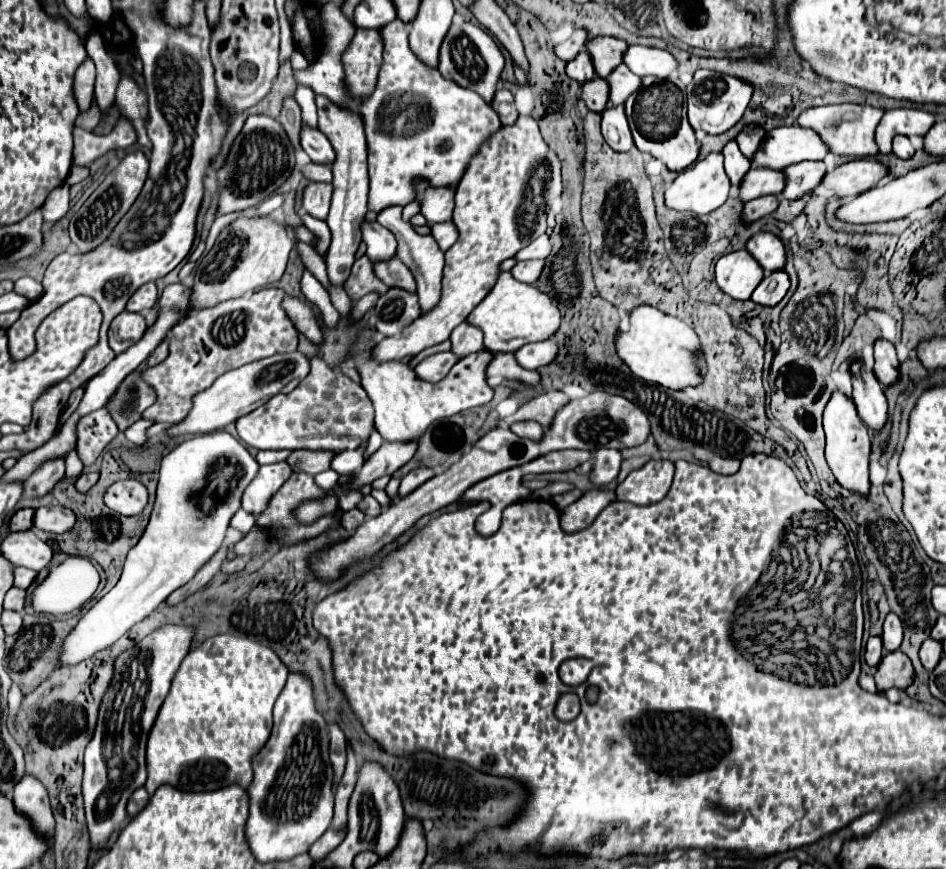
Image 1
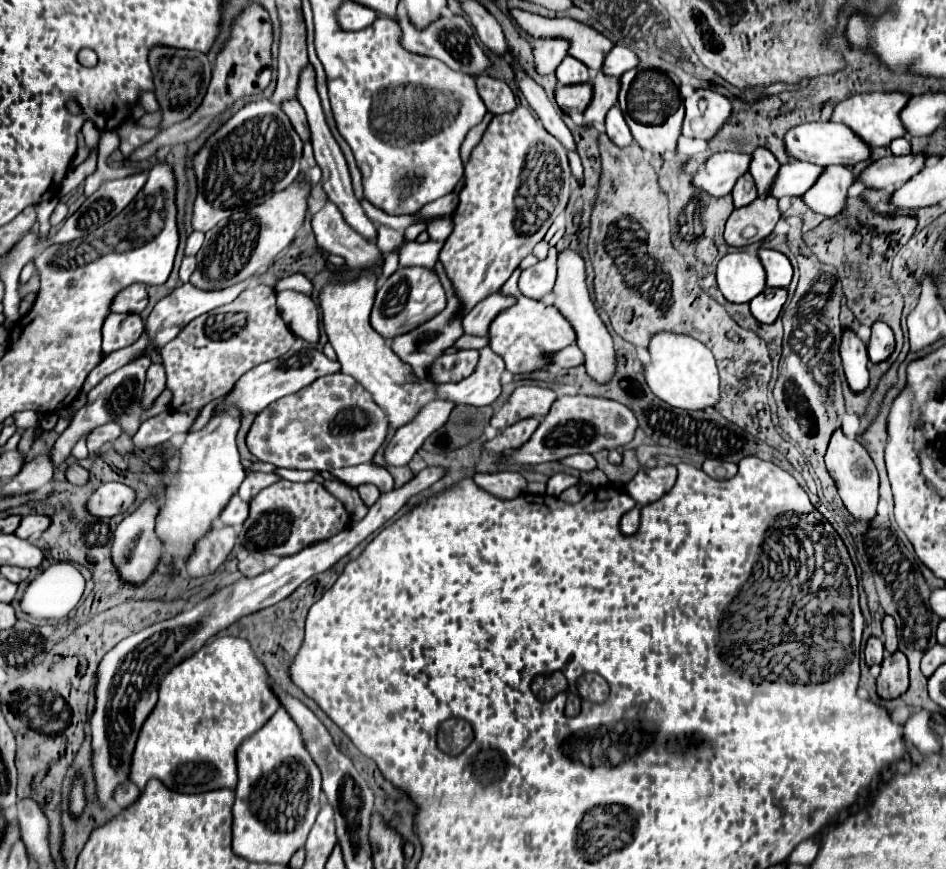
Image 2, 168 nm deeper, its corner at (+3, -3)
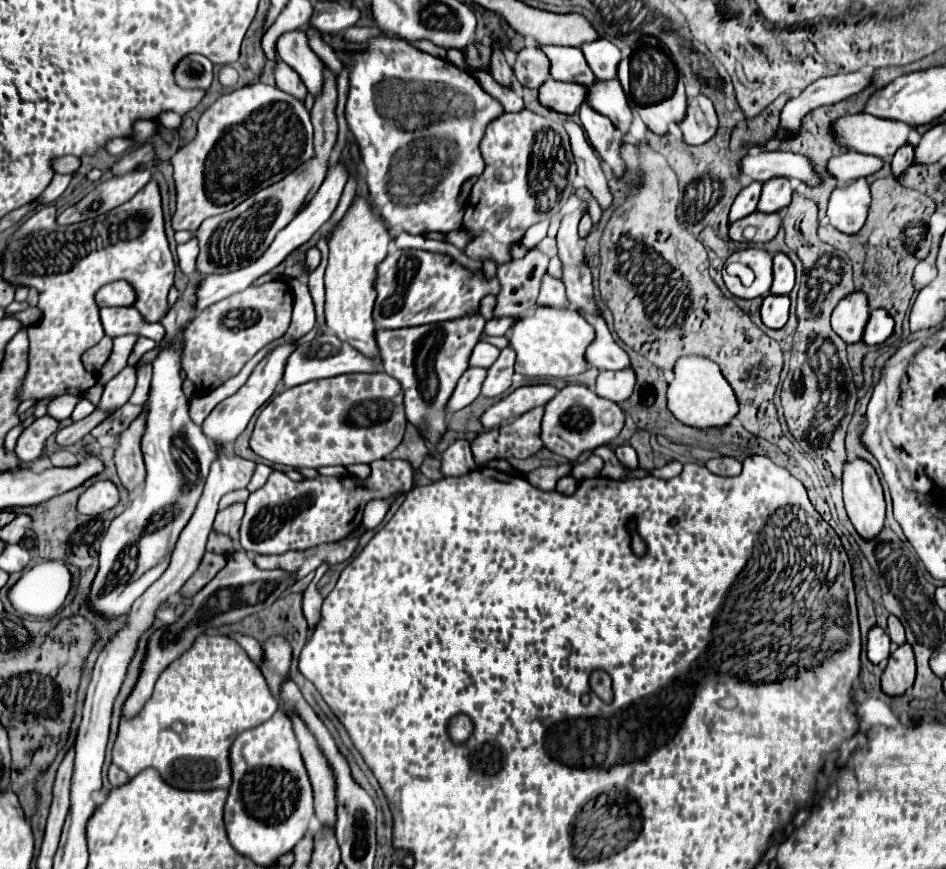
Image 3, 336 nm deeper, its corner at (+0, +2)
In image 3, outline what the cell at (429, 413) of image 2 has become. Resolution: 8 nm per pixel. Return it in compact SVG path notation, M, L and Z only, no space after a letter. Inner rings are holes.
M470 367L458 381L452 397L446 403L446 413L454 413L464 409L466 405L470 405L478 395L480 395L480 385L484 381L486 369L480 367Z

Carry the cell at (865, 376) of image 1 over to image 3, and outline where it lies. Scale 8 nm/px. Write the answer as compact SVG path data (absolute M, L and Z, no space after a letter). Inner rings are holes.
M856 291L836 305L832 313L832 329L844 339L846 345L854 345L862 341L868 317L870 309L866 303L866 295Z

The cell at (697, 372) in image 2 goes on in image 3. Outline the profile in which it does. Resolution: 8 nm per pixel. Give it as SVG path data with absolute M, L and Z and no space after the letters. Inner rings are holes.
M684 355L674 363L674 377L668 383L666 397L668 409L676 415L676 419L700 429L726 425L738 411L736 395L724 379L720 367L710 359L704 359L704 355Z

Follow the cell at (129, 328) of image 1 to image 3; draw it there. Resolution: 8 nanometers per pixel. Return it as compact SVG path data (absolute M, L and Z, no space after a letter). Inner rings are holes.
M104 307L100 309L100 319L106 335L112 339L122 335L140 335L160 343L164 337L164 327L160 323L148 323L136 307Z

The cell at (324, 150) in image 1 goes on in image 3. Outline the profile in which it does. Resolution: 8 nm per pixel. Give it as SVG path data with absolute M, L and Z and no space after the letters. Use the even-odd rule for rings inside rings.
M280 59L276 61L276 87L300 101L304 101L306 93L308 93L304 83L300 81L300 77L286 63L280 63Z

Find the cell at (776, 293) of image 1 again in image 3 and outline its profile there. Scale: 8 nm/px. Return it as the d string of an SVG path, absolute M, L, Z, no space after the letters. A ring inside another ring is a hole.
M766 295L762 301L762 321L770 329L780 329L788 321L788 307L790 307L790 297L788 295Z

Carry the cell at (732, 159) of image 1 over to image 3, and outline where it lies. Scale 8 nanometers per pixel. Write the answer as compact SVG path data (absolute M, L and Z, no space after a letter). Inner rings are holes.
M754 181L754 183L746 185L738 193L738 197L736 197L734 205L732 205L732 211L730 211L730 223L734 223L736 219L742 219L746 215L750 215L752 211L756 211L756 203L760 199L760 189L762 189L762 185L758 181Z

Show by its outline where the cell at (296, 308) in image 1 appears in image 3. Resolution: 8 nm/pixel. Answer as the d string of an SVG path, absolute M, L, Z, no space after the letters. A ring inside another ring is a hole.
M348 373L274 395L256 419L250 447L270 463L298 469L372 463L398 447L404 427L402 389L396 379L386 373Z

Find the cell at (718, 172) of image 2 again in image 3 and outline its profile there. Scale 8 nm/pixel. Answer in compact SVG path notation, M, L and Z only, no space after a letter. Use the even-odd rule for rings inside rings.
M752 151L752 153L746 153L746 155L740 159L738 167L740 167L740 173L742 173L742 175L750 177L750 181L760 181L760 183L764 183L764 181L768 181L768 179L772 179L772 177L784 175L784 177L788 177L788 179L800 179L800 181L804 181L804 183L808 183L808 185L816 185L816 183L818 183L818 175L812 171L810 161L808 161L804 155L792 155L792 153L788 153L788 151Z

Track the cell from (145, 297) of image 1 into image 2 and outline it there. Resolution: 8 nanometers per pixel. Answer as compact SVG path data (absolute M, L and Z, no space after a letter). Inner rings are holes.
M131 284L129 288L123 288L111 302L111 312L129 312L129 314L141 314L141 310L147 306L147 290L145 284Z

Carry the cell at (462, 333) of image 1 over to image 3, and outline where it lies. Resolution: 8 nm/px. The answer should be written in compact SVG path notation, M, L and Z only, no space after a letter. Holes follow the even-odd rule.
M530 249L524 259L514 259L498 267L500 293L496 295L494 317L518 317L536 305L540 279L546 273L548 257Z

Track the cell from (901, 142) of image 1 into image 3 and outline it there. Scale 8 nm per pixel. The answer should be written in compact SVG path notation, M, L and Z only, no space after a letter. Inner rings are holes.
M906 143L904 147L900 147L900 151L896 151L896 155L892 157L892 173L894 173L894 177L902 175L912 165L912 157L914 157L914 145L912 143Z

